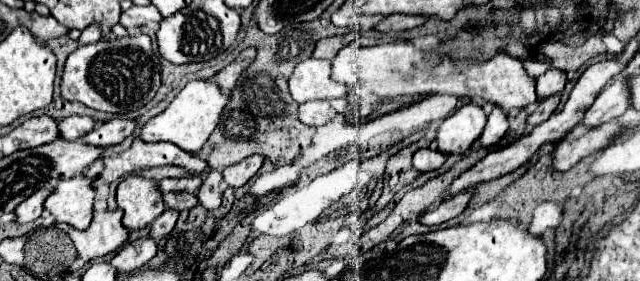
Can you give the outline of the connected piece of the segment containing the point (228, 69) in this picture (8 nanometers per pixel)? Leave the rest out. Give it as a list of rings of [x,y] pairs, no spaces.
[[[252,47],[246,49],[246,51],[242,51],[230,65],[226,65],[222,71],[218,71],[218,73],[214,75],[214,83],[216,83],[224,93],[230,93],[230,91],[234,89],[240,73],[246,71],[246,67],[252,63],[254,55],[256,55],[256,49],[252,49]]]

